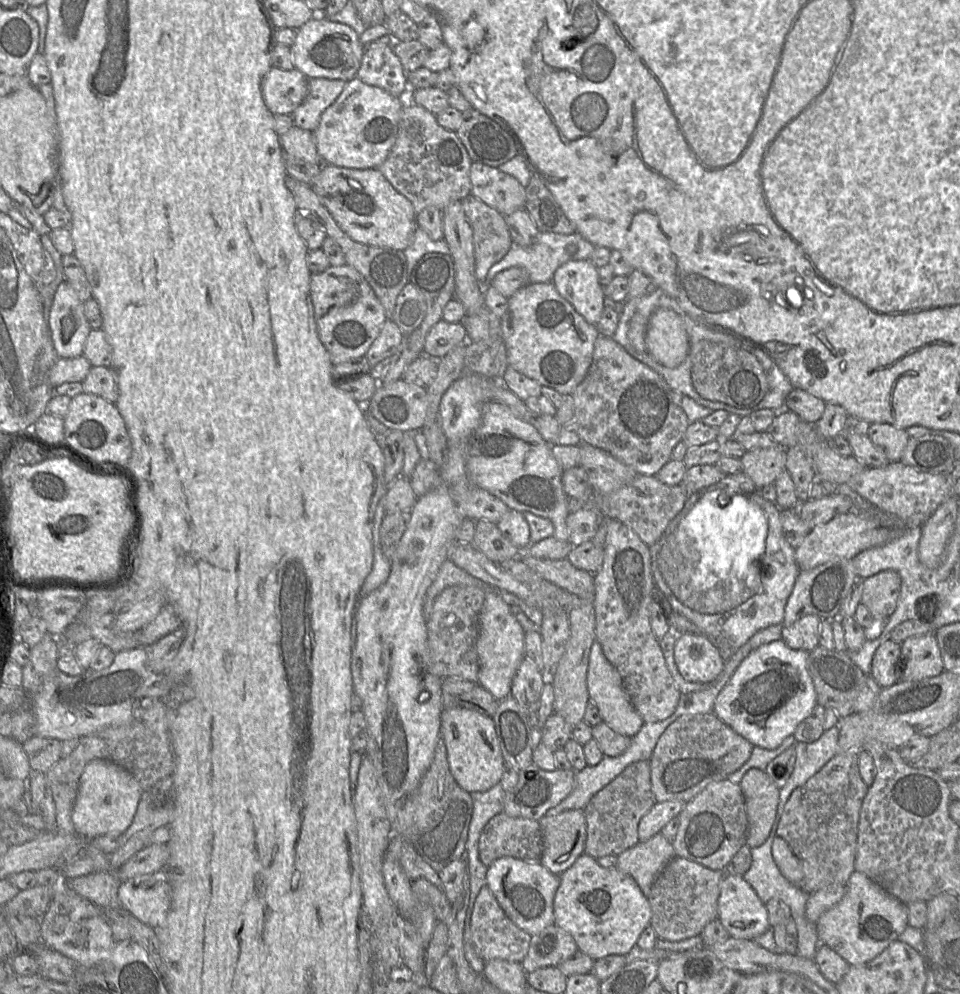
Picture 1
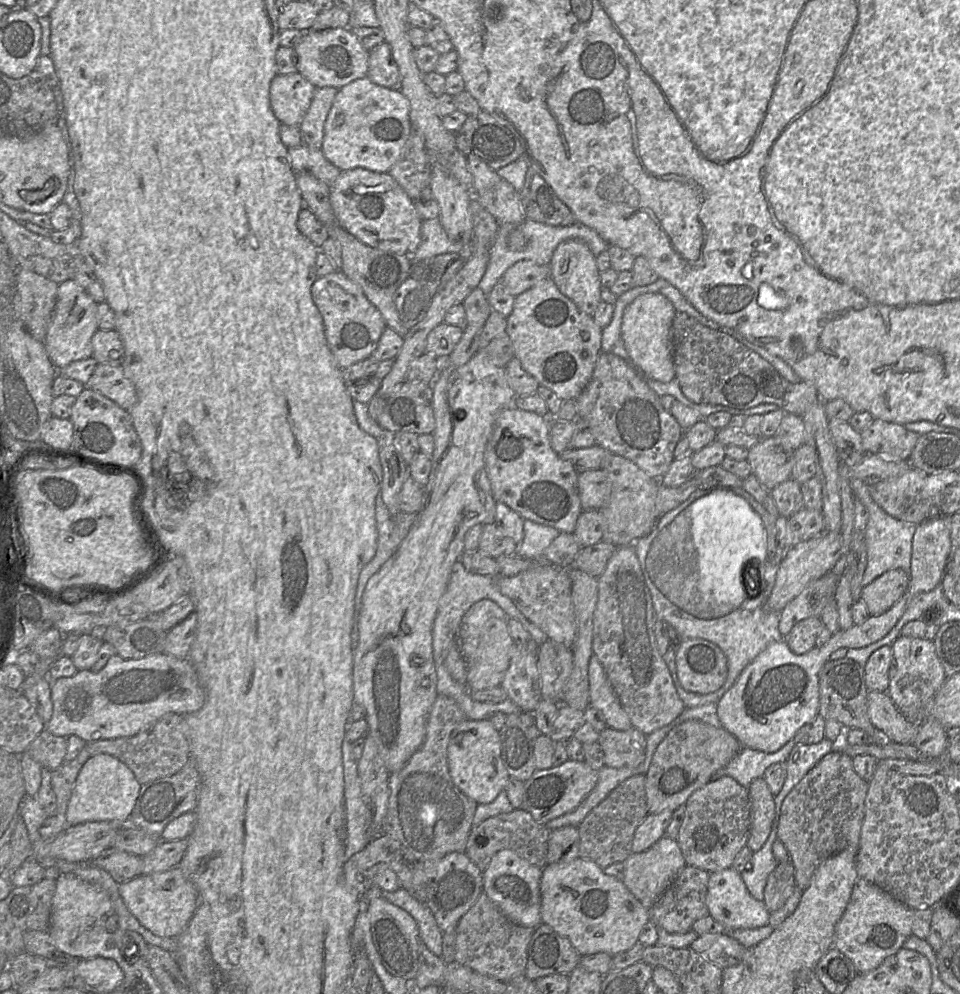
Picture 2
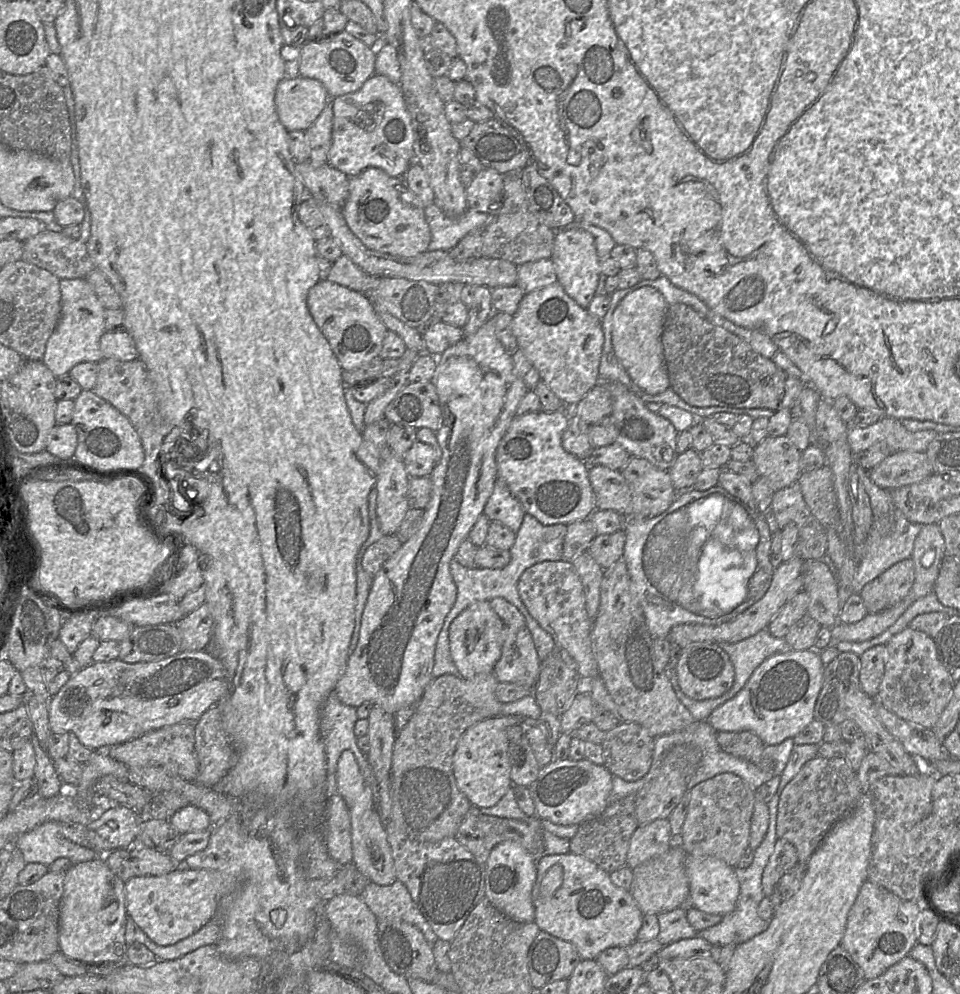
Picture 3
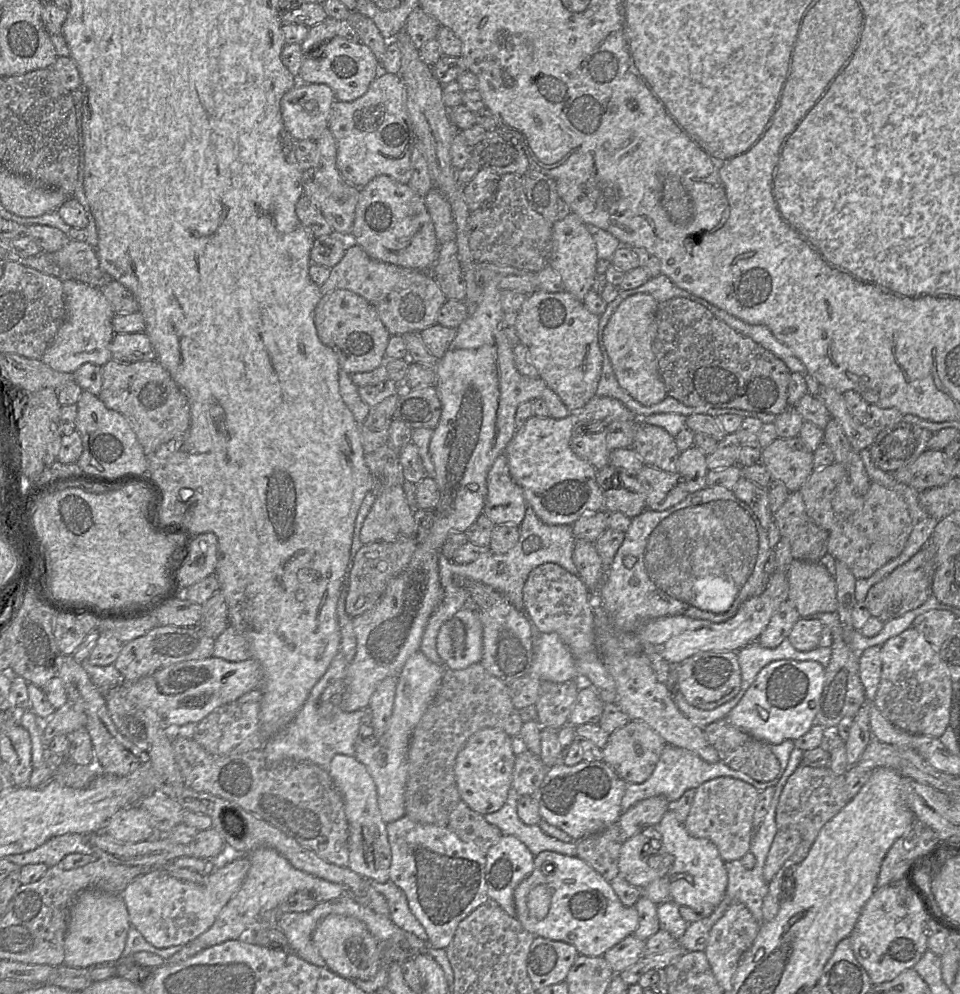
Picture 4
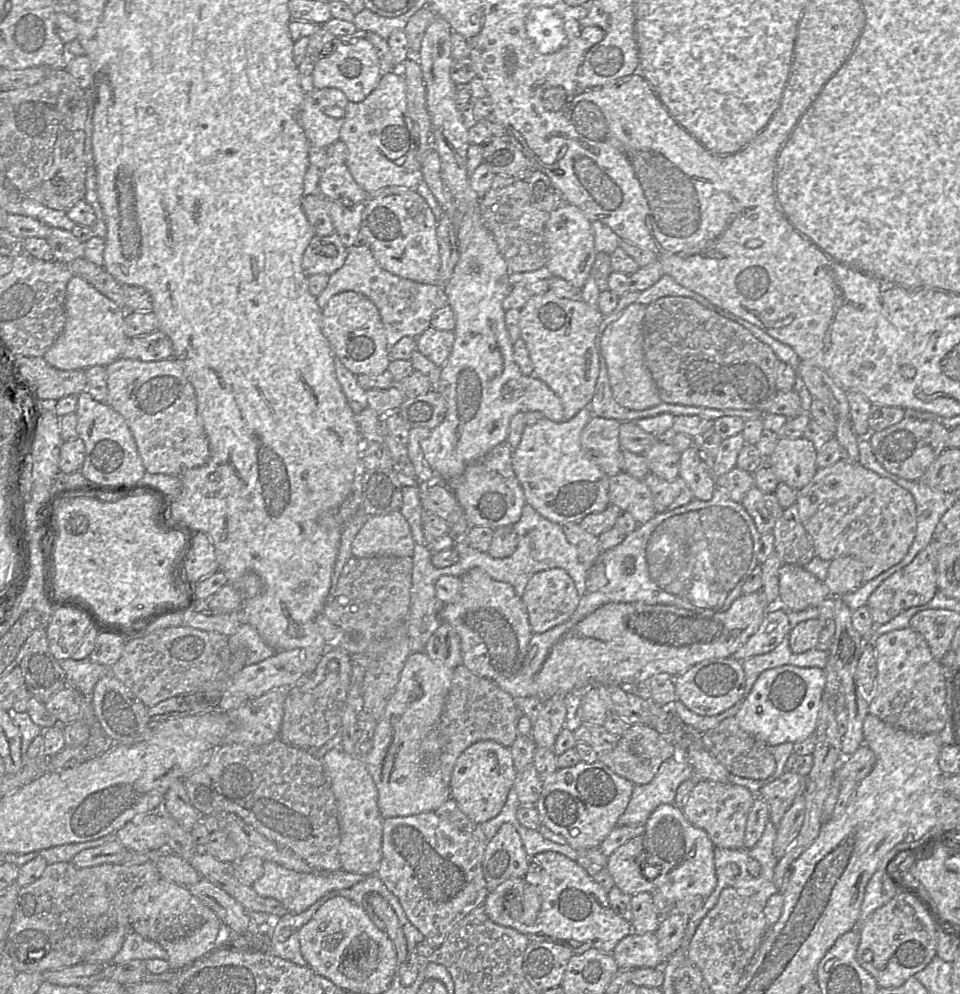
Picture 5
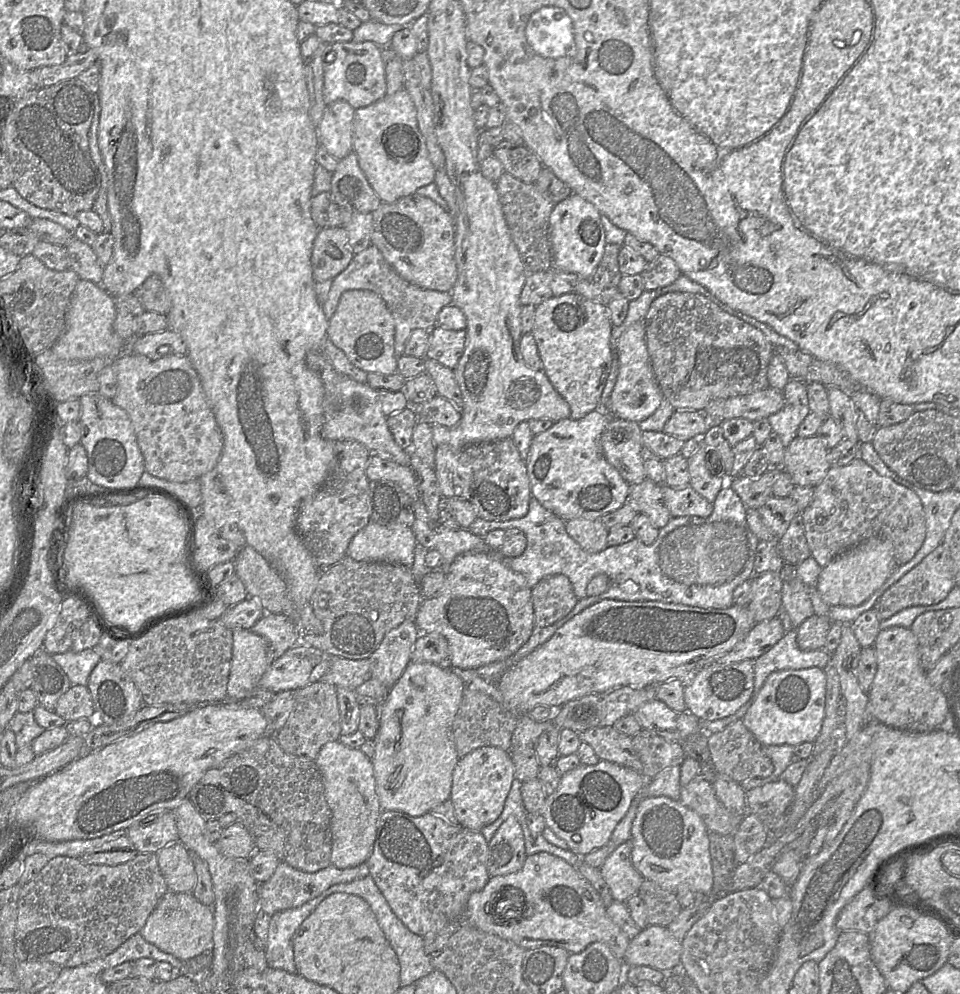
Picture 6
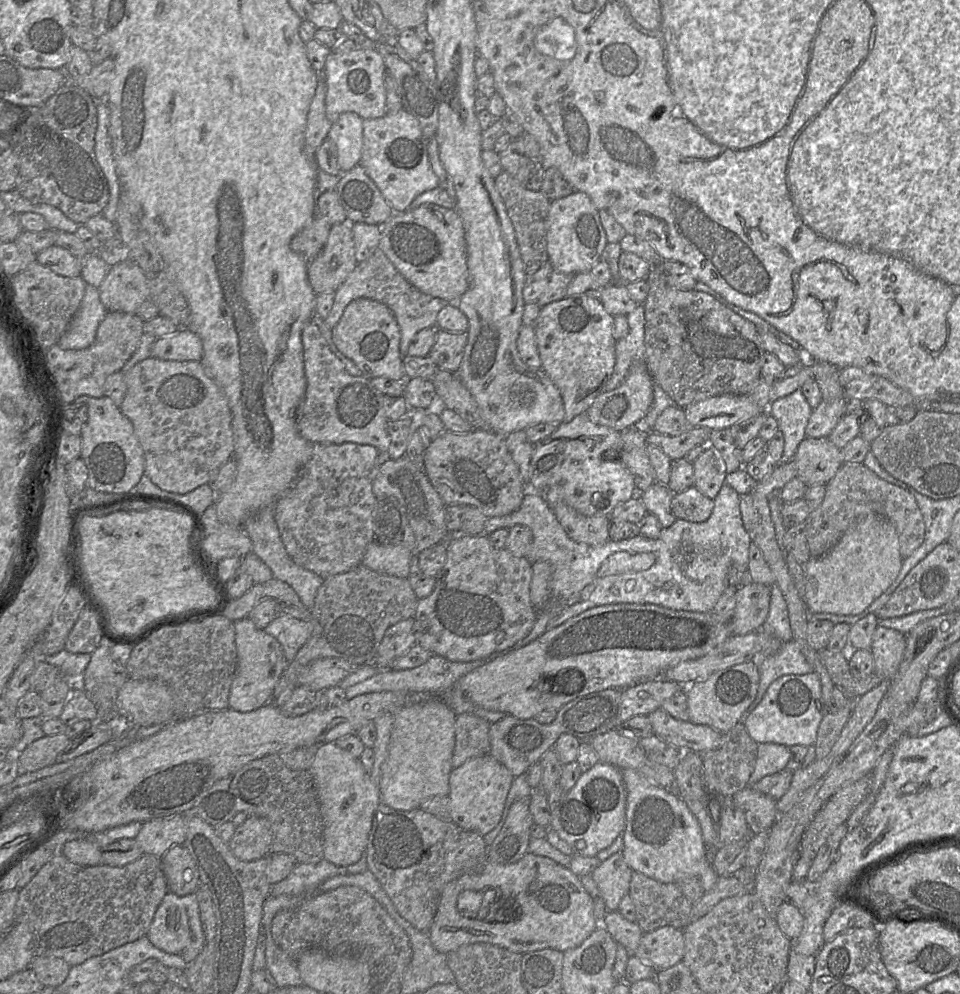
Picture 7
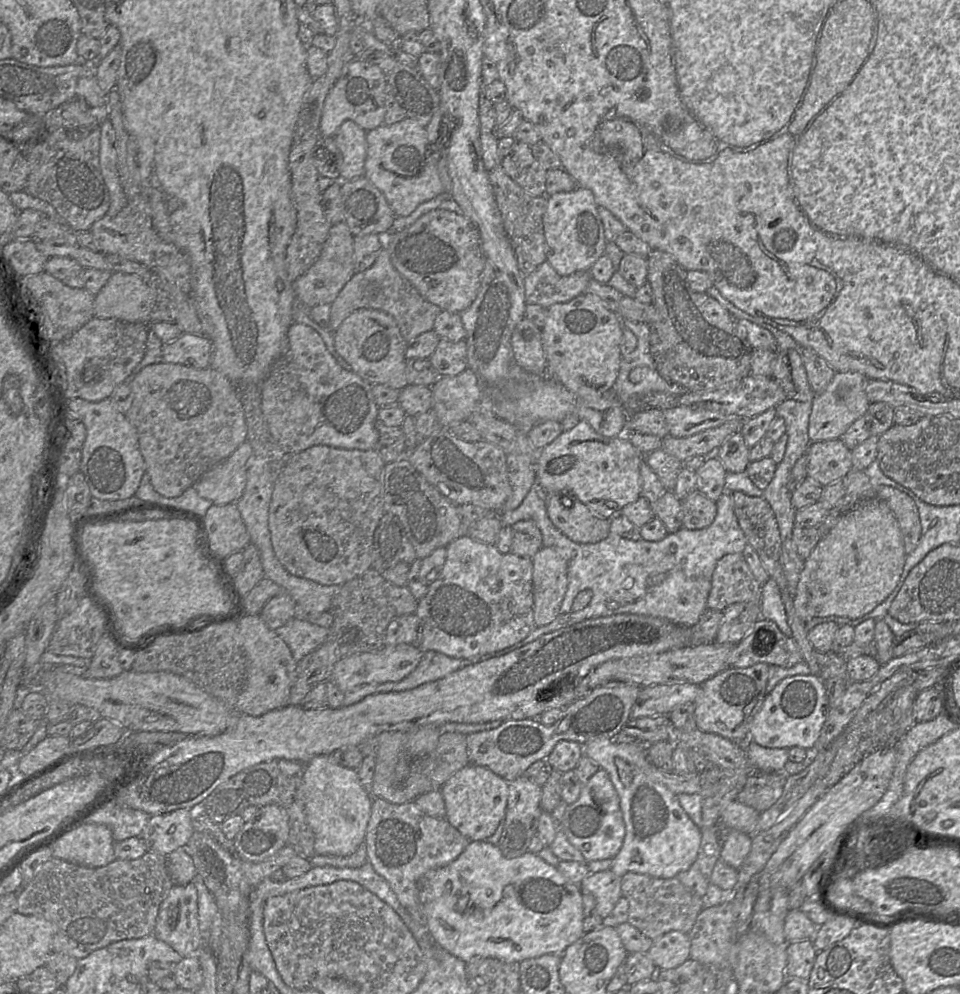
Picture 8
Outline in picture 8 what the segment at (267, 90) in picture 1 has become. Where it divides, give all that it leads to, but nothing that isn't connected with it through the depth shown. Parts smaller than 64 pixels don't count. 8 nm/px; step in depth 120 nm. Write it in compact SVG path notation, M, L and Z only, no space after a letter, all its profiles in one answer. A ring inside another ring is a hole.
M345 120L337 129L333 139L342 155L340 178L350 181L365 176L367 156L366 133L352 120Z

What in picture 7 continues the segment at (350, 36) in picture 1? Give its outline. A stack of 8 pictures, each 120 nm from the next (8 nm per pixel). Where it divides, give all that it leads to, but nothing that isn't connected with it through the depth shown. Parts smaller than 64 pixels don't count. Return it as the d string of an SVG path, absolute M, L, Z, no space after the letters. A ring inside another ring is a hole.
M356 48L347 53L330 51L321 72L326 84L325 112L328 120L334 123L344 112L354 112L362 119L386 115L386 73L383 57L374 49Z

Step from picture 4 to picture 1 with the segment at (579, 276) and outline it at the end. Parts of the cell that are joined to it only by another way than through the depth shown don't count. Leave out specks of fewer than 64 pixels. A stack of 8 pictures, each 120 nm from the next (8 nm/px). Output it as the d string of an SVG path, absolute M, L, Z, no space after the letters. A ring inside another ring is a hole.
M590 260L569 261L554 273L552 283L589 324L597 325L603 309L605 288L600 284L598 268Z

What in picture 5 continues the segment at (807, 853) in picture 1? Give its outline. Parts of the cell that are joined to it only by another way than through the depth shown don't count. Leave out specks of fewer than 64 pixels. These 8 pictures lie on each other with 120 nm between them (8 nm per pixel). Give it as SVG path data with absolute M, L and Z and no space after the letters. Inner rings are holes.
M787 771L764 785L755 795L767 803L770 821L777 828L796 796L804 793L805 787L805 776Z

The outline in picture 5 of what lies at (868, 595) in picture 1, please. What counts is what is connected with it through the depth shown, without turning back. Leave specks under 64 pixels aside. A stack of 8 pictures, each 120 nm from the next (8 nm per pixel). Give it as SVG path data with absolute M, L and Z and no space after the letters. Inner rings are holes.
M928 545L903 569L885 579L869 596L866 606L875 625L885 624L901 612L927 604L939 591L935 547Z

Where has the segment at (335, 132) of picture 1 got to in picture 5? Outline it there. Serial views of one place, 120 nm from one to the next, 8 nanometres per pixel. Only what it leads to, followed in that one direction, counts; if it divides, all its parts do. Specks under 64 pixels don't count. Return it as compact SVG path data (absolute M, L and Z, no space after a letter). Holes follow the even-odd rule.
M399 68L383 74L377 87L361 102L348 102L339 139L346 145L347 167L369 195L388 186L415 189L423 181L417 160L418 134L407 110L406 83Z

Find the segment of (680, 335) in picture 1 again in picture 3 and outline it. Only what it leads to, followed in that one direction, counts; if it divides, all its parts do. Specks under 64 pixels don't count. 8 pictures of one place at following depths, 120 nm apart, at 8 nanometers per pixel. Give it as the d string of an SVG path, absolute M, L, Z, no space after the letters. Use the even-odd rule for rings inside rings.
M642 287L626 295L613 313L612 345L615 355L632 381L649 395L670 387L662 347L662 333L668 304L653 287Z

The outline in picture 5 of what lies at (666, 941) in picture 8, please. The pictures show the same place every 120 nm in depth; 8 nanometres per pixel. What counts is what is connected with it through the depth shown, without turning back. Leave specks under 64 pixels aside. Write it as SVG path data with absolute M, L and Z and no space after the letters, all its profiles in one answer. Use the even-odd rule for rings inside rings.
M655 932L631 933L618 942L611 954L619 969L662 968L670 956L659 947Z

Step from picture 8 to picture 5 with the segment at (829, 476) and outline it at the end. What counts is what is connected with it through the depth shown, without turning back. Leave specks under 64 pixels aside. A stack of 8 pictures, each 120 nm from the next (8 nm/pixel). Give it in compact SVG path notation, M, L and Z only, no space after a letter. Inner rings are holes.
M804 437L779 438L774 452L765 459L765 464L774 471L781 483L800 490L818 470L817 453L813 443Z

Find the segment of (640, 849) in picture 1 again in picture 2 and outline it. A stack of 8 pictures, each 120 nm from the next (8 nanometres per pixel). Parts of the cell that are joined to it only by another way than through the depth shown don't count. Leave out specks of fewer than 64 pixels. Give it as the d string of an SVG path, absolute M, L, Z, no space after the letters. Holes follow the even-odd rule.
M667 835L659 839L649 849L641 853L631 853L623 864L624 876L622 881L624 885L648 910L652 909L670 883L687 865L677 839L672 839Z

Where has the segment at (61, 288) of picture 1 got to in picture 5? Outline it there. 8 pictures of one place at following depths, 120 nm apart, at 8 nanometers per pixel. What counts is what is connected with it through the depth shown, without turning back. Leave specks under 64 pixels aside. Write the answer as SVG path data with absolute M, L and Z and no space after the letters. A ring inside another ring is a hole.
M73 275L66 288L64 328L44 354L44 360L60 370L87 369L95 365L108 366L121 358L126 348L125 312L86 280Z

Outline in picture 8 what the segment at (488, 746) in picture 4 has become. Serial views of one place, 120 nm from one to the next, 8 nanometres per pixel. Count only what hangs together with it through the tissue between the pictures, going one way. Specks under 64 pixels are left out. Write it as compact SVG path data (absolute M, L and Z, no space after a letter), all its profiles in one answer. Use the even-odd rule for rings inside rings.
M469 763L455 772L441 787L445 818L470 841L485 841L505 817L509 783L490 769Z

